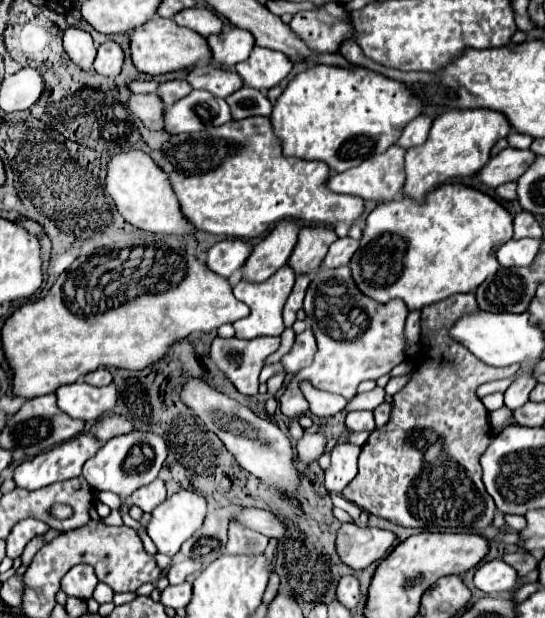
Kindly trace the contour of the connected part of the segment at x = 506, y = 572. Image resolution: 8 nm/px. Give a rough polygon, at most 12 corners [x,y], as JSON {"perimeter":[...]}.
{"perimeter":[[503,560],[477,568],[475,586],[485,594],[509,592],[517,572]]}

